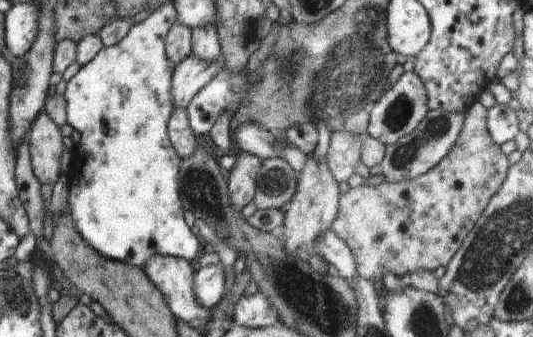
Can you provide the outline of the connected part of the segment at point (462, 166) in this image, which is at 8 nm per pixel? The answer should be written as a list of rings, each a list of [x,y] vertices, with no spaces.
[[[479,100],[468,107],[464,124],[453,147],[427,173],[400,182],[383,181],[374,186],[361,184],[340,195],[339,211],[330,225],[330,230],[353,252],[359,276],[374,282],[381,280],[387,272],[398,276],[412,274],[417,270],[433,272],[441,265],[446,267],[451,261],[489,200],[502,186],[510,166],[500,146],[490,138],[486,126],[487,110]]]

